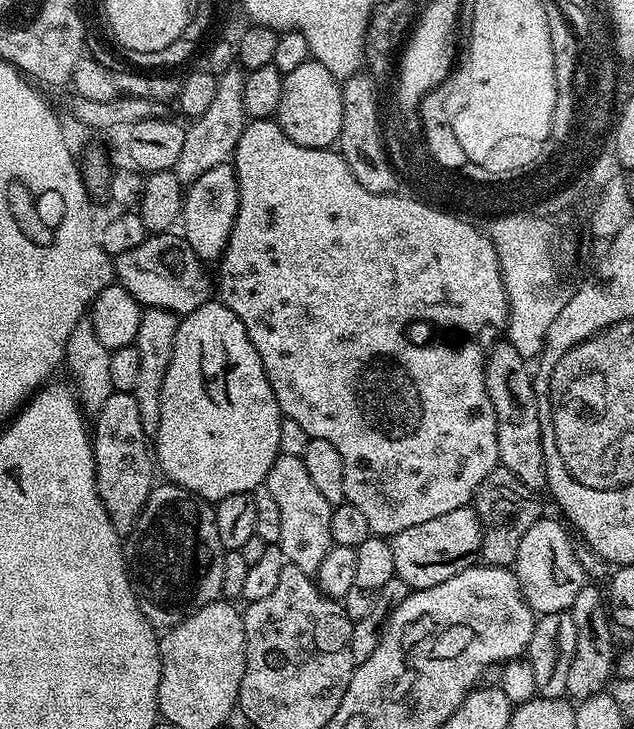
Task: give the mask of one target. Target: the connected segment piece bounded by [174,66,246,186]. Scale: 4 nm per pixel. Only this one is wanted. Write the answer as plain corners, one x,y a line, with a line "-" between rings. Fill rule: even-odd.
233,66
222,73
216,81
214,102
206,114
195,117
185,127
182,138
182,150
178,153
178,162
174,169
181,184
192,184
206,170
214,170
214,166
227,164
235,157
238,138
242,138
246,117
244,115
244,78
246,72
243,67

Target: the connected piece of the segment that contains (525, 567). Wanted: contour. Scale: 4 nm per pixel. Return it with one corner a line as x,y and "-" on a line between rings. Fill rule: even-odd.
541,518
534,522
534,526
530,526
530,530
526,530
526,535
518,545
514,565
514,573
524,600
540,616
569,611
574,598
578,598
578,590
582,590
586,583
584,571
576,557
577,545
572,544
568,537
569,529
557,520

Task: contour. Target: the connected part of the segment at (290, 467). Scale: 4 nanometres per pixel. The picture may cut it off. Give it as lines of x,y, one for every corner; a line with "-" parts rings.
277,456
274,466
270,466
266,487
270,494
274,494
274,502
278,502
278,510
282,514
282,538
278,546
285,561
298,566
298,570
315,574
326,558
326,550
333,545
330,518
334,505
326,502
326,498
322,498
321,492
314,487
303,456

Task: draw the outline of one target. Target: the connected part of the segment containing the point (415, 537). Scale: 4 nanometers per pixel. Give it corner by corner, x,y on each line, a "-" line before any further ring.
469,506
450,510
450,514
442,514
438,518
430,518
430,522
421,522
418,526
410,526
410,530
402,530
397,536
391,537
394,550
394,570
402,582
408,584
409,589
429,588
438,586
438,582
446,582
464,568
469,568
479,557
482,546
482,526
480,516
475,507

